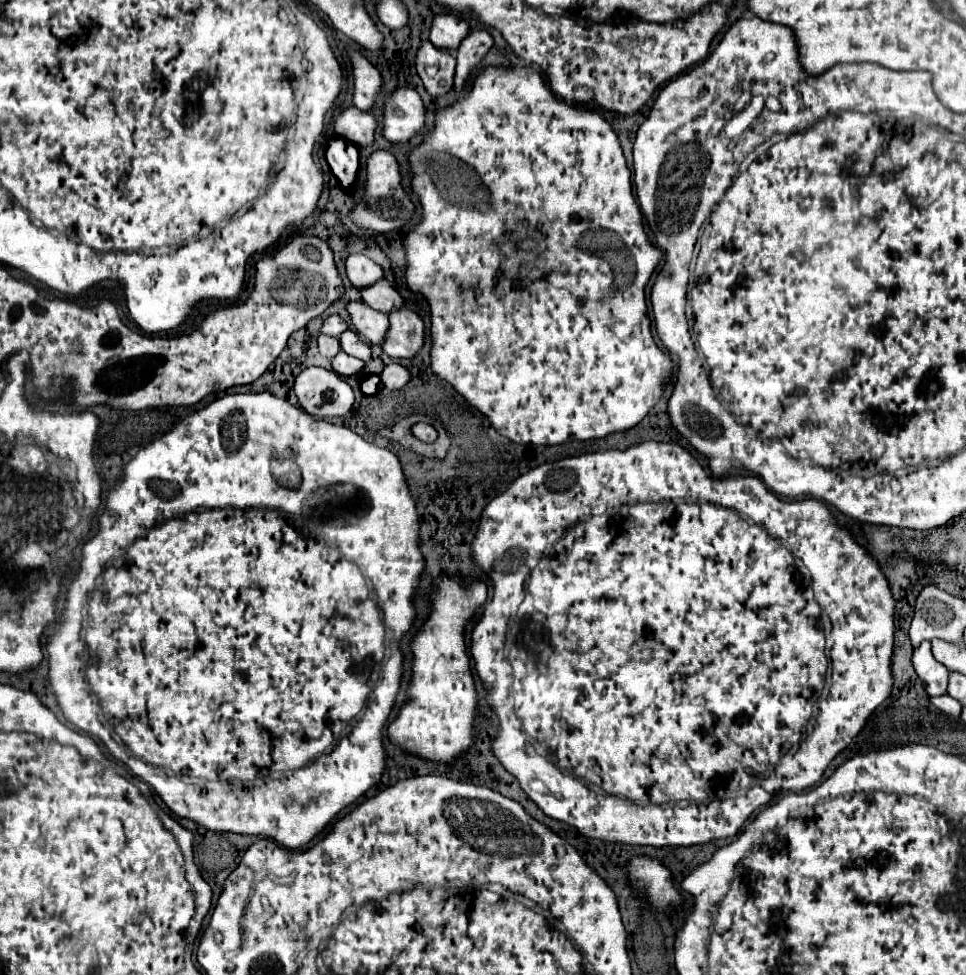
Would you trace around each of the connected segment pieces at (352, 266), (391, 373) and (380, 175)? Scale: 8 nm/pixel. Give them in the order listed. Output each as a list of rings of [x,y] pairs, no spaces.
[[[349,254],[345,260],[345,270],[347,270],[347,278],[355,288],[365,288],[375,280],[383,278],[381,266],[377,266],[373,260],[369,260],[363,254]]]
[[[389,364],[389,366],[385,366],[385,370],[379,374],[379,378],[381,378],[381,384],[383,384],[385,388],[389,388],[389,390],[399,390],[399,388],[403,388],[403,386],[407,384],[407,380],[409,380],[409,370],[403,368],[401,364]]]
[[[377,150],[367,158],[367,178],[363,182],[363,190],[365,190],[363,202],[357,202],[349,212],[351,220],[357,228],[385,234],[385,232],[397,230],[397,228],[405,226],[407,222],[411,222],[415,206],[413,206],[409,194],[405,192],[405,188],[401,186],[401,168],[391,152]]]

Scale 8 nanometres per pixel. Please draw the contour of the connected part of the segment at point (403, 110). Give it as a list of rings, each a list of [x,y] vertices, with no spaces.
[[[397,88],[383,108],[381,134],[389,142],[411,140],[425,124],[425,106],[411,88]]]

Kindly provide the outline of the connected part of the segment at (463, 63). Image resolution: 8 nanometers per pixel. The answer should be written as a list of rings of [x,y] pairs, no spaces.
[[[471,30],[463,44],[457,48],[457,70],[455,70],[455,90],[461,90],[465,86],[465,80],[469,78],[473,66],[477,66],[483,56],[493,46],[493,38],[487,30]]]

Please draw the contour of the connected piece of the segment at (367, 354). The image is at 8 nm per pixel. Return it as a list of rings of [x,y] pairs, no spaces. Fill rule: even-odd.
[[[345,330],[339,336],[339,344],[341,344],[341,350],[347,352],[349,356],[355,356],[359,360],[369,360],[371,358],[371,348],[367,344],[363,344],[359,334],[353,332],[353,330]]]

